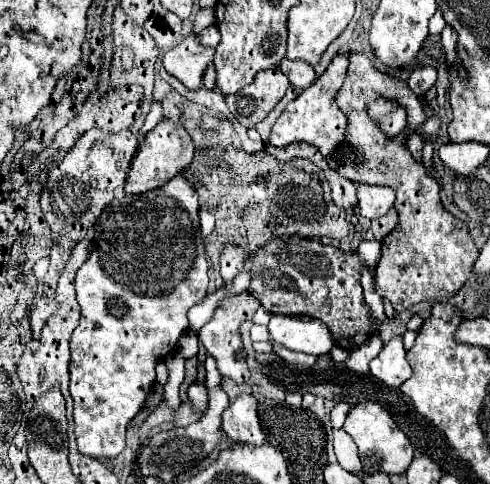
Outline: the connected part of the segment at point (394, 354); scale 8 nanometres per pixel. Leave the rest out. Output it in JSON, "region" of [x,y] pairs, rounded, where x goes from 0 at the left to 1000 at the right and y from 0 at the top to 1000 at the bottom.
{"region":[[[800,694],[780,727],[755,748],[755,773],[788,798],[816,798],[837,781],[837,756],[829,748],[829,723],[820,694]]]}

